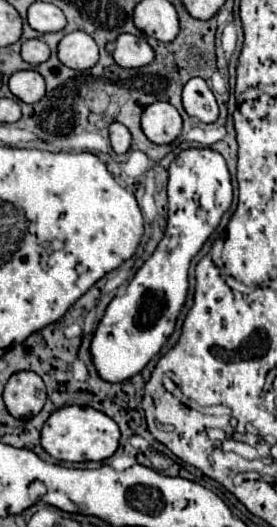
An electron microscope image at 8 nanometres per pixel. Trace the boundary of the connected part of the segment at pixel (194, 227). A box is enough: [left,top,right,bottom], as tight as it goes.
[91,148,233,382]

